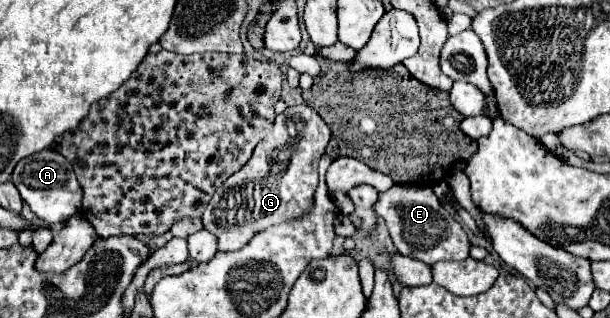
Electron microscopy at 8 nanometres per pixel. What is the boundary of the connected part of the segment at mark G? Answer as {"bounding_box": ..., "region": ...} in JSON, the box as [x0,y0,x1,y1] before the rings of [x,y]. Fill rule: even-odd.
{"bounding_box":[203,105,331,251],"region":[[[307,105],[287,107],[281,115],[277,115],[273,131],[255,147],[255,151],[253,151],[251,159],[245,163],[245,167],[241,167],[241,171],[231,175],[227,179],[227,183],[217,189],[217,193],[213,195],[213,199],[209,201],[209,205],[203,213],[203,225],[207,231],[217,235],[219,251],[237,251],[249,239],[253,239],[253,235],[257,235],[259,231],[263,231],[271,225],[285,223],[285,221],[297,221],[297,219],[301,219],[301,215],[305,215],[305,213],[309,213],[309,209],[313,209],[313,195],[319,185],[317,167],[319,167],[319,159],[323,157],[323,153],[327,149],[329,139],[331,139],[329,127]]]}

